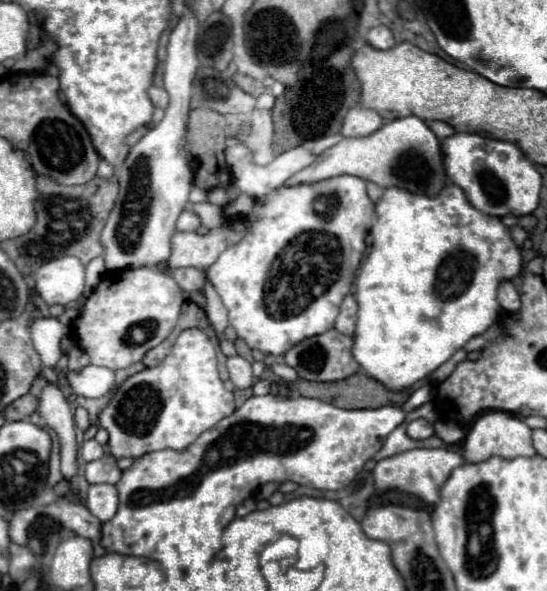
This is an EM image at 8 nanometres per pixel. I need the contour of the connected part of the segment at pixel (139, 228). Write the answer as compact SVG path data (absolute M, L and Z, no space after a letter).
M190 8L184 10L178 24L170 32L168 46L166 46L166 60L164 60L164 90L170 96L170 104L166 108L166 116L162 122L148 130L130 150L124 164L116 170L120 182L120 194L116 200L114 210L102 230L100 242L104 246L104 264L106 270L132 270L142 266L158 266L170 258L170 238L176 234L176 220L188 204L190 190L194 188L194 174L188 166L184 154L184 138L186 138L186 122L190 114L190 96L192 96L192 82L194 74L198 72L198 58L196 58L196 34L198 34L198 18Z

